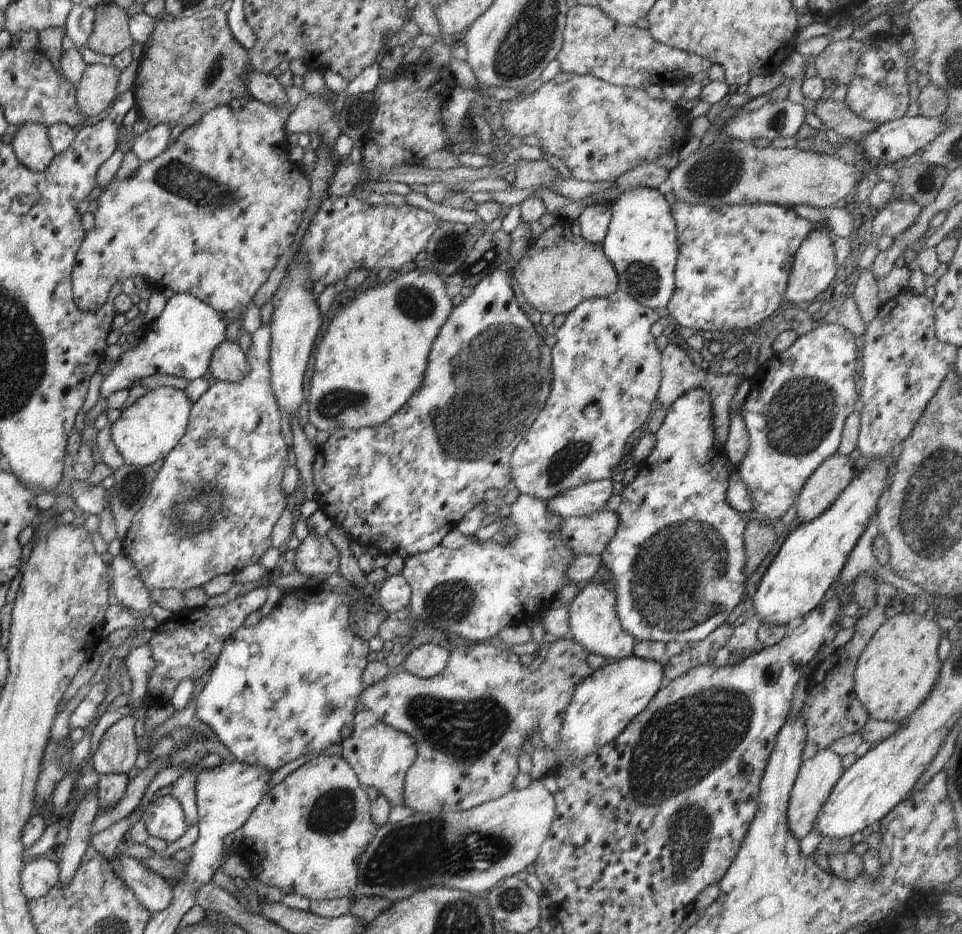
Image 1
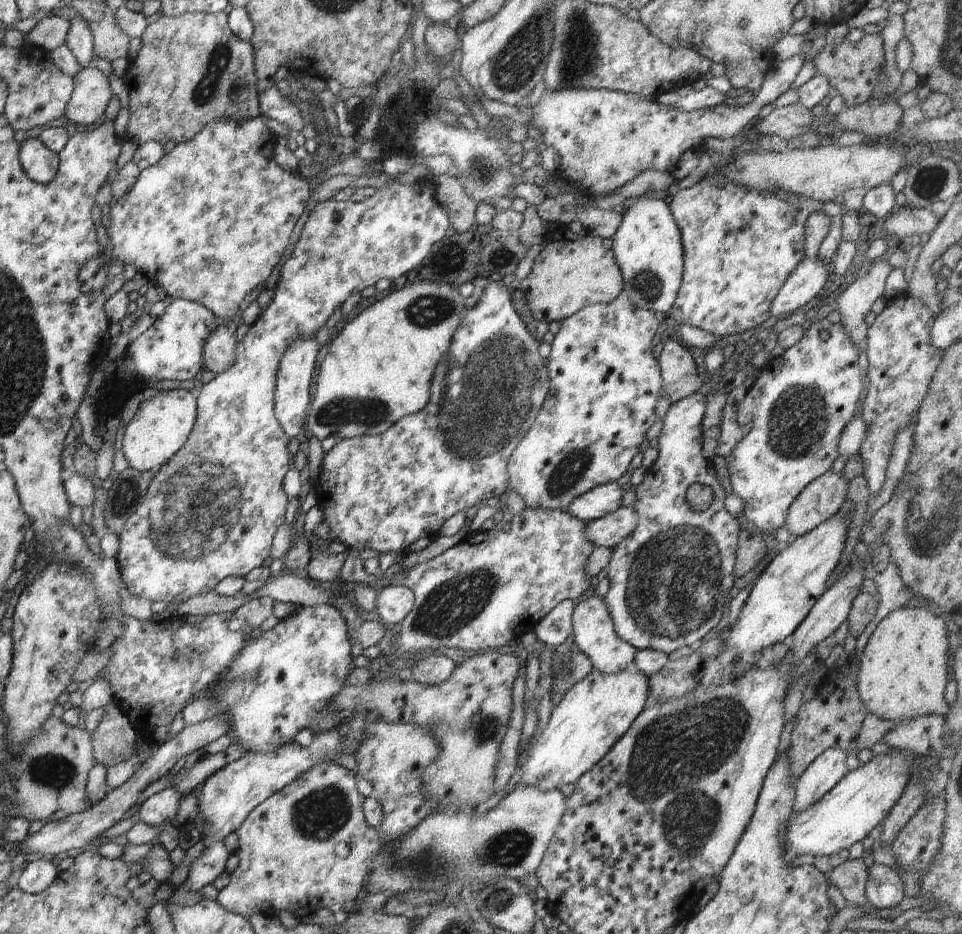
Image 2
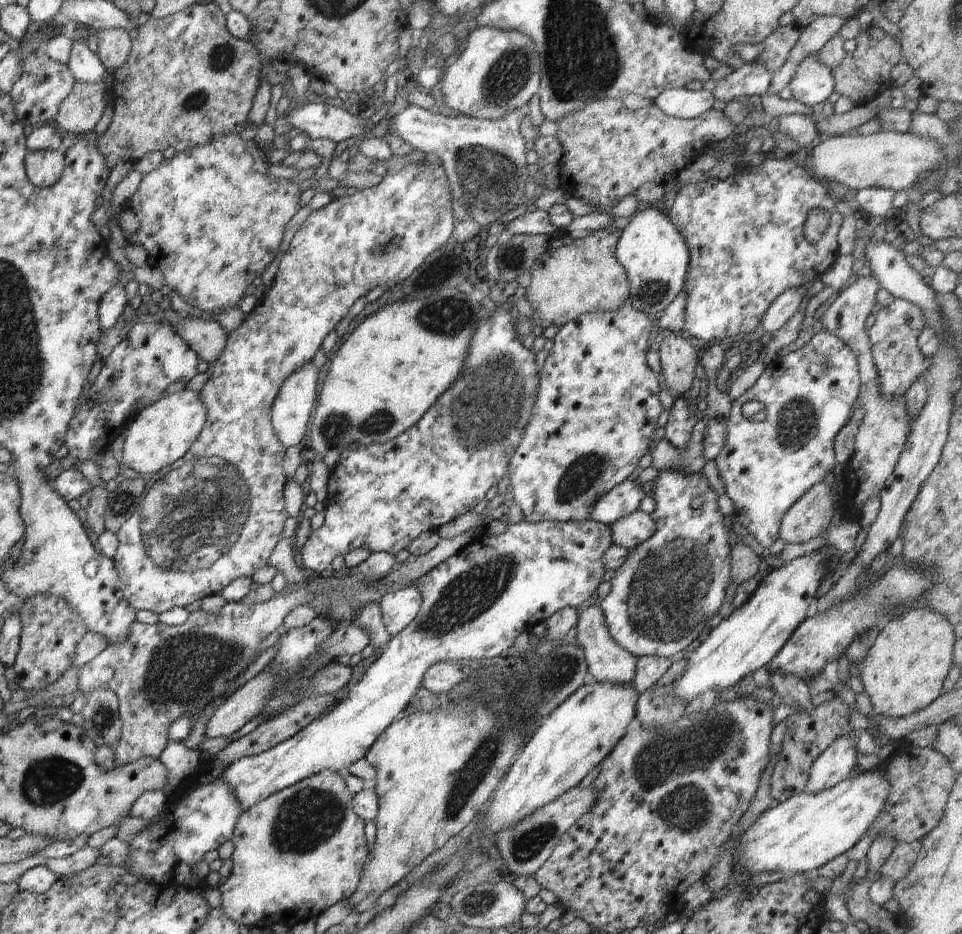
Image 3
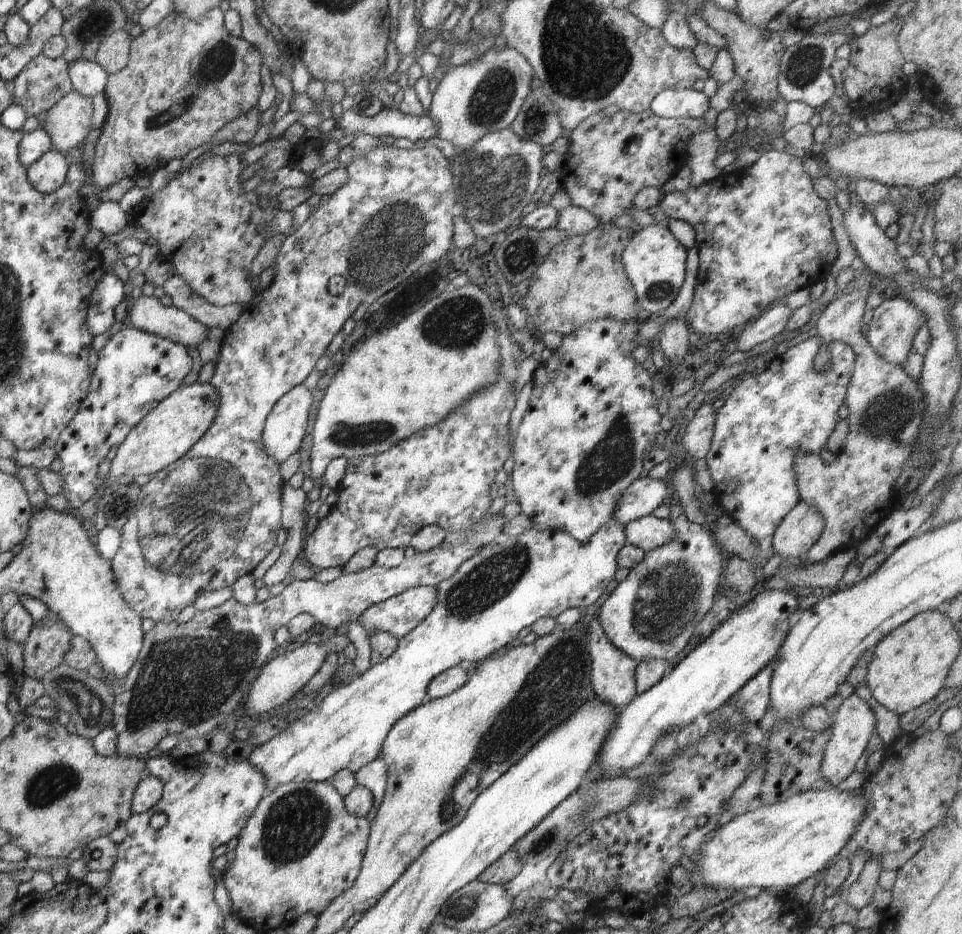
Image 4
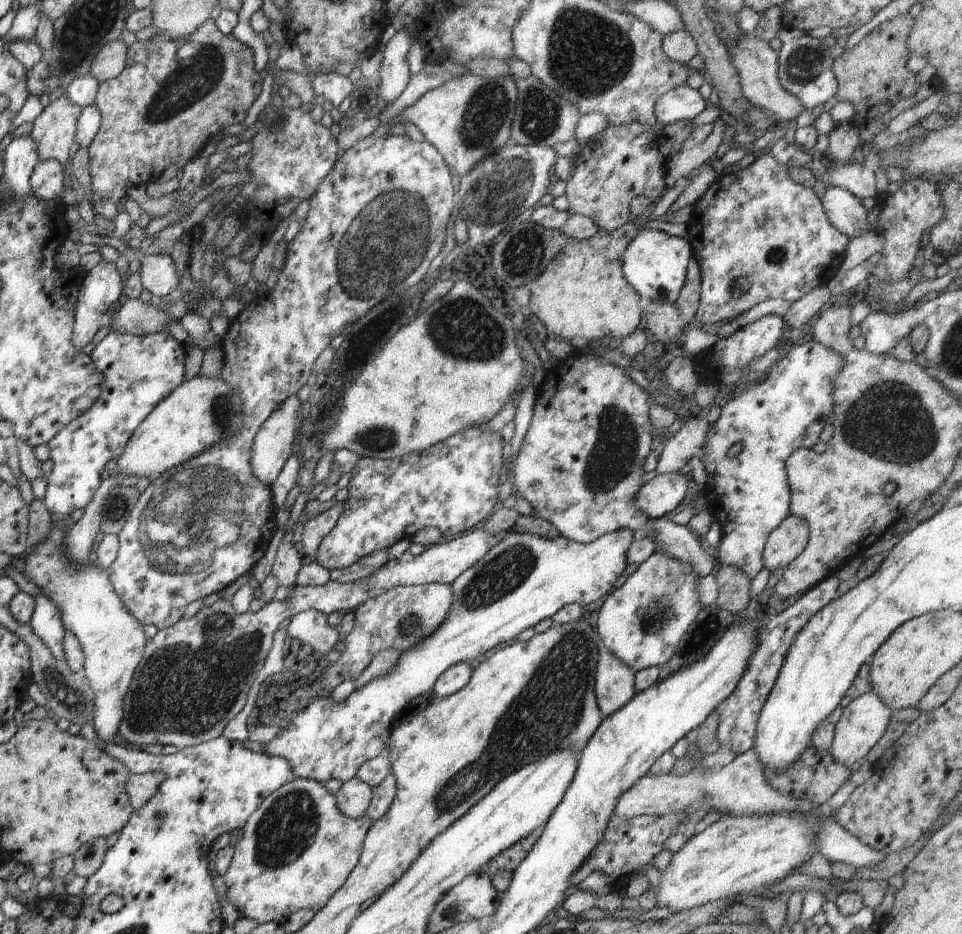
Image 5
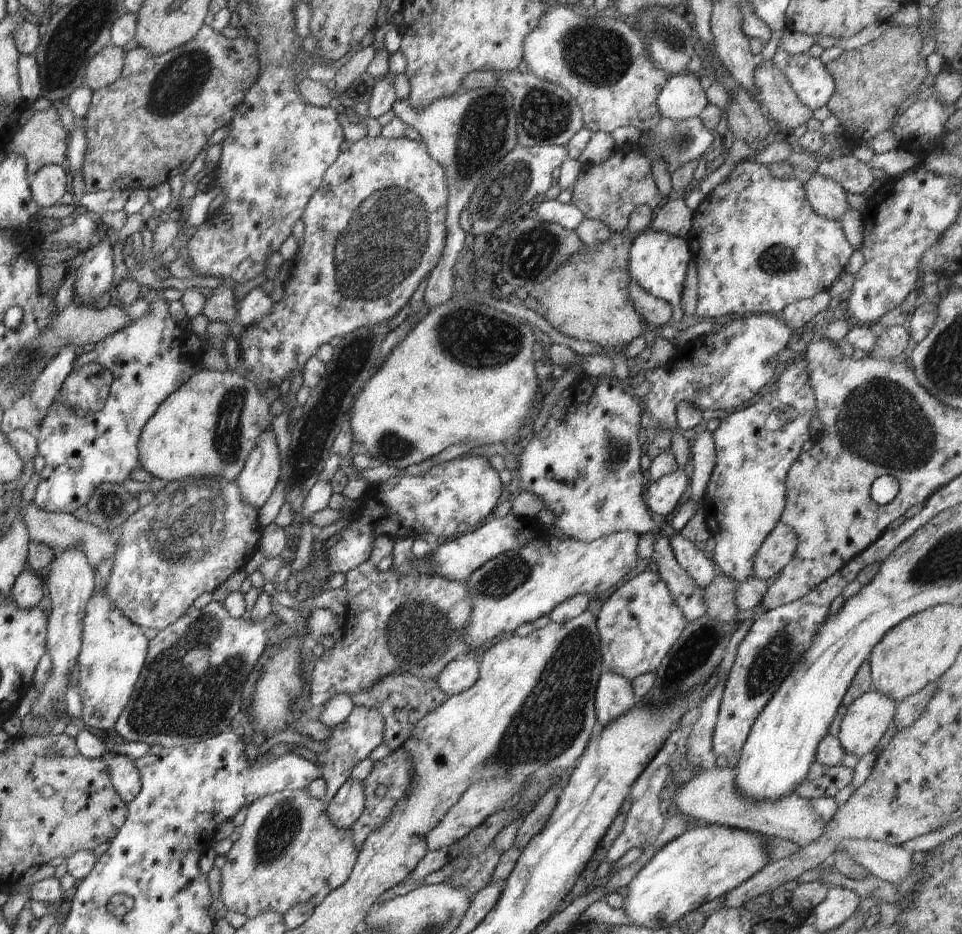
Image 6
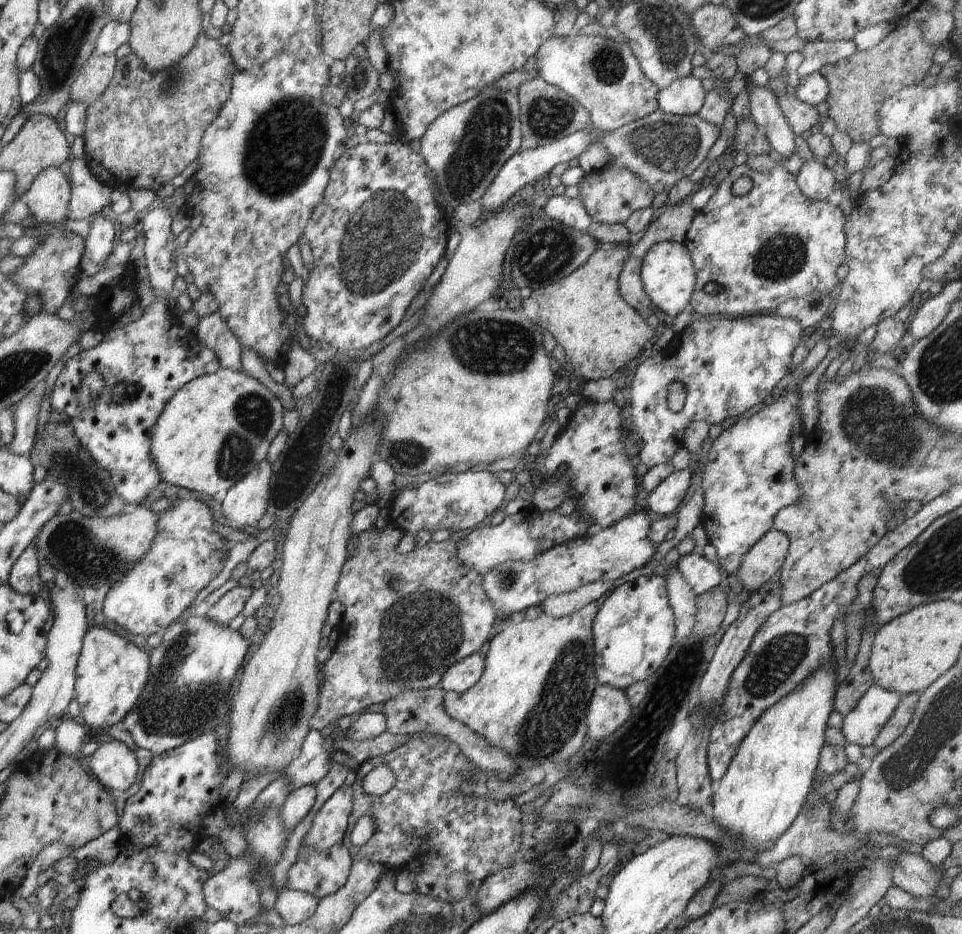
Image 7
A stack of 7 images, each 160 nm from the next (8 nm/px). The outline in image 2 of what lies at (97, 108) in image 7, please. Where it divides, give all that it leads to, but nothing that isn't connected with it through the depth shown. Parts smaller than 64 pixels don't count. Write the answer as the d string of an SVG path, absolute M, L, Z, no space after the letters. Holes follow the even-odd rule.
M225 11L158 16L158 20L146 27L138 55L130 59L128 70L122 73L123 83L129 90L130 117L127 129L120 136L123 141L136 140L139 146L148 141L159 142L162 146L169 140L178 144L190 140L216 119L226 117L243 121L257 117L261 110L254 61L253 46L230 30Z

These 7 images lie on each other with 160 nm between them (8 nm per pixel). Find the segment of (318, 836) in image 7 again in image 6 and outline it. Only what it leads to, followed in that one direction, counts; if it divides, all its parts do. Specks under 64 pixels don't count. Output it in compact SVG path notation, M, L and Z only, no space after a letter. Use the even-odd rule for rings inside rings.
M351 776L327 804L329 821L338 829L350 829L364 812L365 802L364 785Z

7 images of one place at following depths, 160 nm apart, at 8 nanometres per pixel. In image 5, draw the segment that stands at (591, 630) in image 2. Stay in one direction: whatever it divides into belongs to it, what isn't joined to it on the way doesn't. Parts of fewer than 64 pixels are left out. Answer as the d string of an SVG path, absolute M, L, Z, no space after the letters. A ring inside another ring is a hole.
M601 645L597 656L595 695L604 717L626 706L637 695L633 668Z

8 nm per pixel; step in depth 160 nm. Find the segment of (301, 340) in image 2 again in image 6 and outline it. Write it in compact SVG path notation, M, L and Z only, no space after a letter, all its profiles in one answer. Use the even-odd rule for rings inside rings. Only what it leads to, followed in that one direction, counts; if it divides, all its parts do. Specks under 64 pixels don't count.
M272 429L265 430L250 451L244 468L237 476L241 498L258 512L268 500L281 476L282 458Z

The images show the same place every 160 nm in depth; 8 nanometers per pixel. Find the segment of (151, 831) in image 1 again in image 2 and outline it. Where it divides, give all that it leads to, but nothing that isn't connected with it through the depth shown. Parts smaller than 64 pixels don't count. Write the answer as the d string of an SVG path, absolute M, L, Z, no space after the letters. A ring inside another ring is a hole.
M168 787L149 797L141 804L139 820L153 827L164 828L167 823L176 823L178 804L184 796Z

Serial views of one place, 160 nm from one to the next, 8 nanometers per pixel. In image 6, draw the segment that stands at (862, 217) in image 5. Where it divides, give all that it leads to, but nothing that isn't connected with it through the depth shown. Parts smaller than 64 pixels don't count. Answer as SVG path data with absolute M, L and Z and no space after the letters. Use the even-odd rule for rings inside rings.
M814 174L804 186L808 202L820 216L840 221L846 210L850 209L845 198L848 193L836 181Z

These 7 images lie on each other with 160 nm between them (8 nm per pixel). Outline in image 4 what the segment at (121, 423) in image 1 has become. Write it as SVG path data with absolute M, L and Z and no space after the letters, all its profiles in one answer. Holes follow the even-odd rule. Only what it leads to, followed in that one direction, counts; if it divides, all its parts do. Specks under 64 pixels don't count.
M198 382L180 385L178 390L168 395L154 410L151 410L119 445L115 458L111 461L108 476L101 482L103 493L108 482L117 482L118 476L138 476L139 474L156 474L164 467L182 458L195 442L212 426L219 409L219 396L210 384Z

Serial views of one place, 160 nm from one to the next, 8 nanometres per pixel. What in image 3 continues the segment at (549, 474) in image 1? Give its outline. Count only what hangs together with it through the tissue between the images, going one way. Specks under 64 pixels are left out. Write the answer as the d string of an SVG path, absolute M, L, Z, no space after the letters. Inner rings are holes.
M625 302L622 306L611 311L591 312L581 314L578 318L562 325L554 335L554 345L548 353L543 368L539 371L539 393L532 409L532 416L525 426L519 445L516 447L508 465L511 480L511 494L514 502L520 505L528 522L538 521L585 521L590 519L591 508L603 494L632 478L632 471L636 468L640 458L648 453L648 446L659 434L658 416L663 411L658 399L661 388L658 384L659 373L652 371L646 363L646 352L650 350L648 338L652 328L658 326L656 321L650 320L648 315L638 310L632 303Z

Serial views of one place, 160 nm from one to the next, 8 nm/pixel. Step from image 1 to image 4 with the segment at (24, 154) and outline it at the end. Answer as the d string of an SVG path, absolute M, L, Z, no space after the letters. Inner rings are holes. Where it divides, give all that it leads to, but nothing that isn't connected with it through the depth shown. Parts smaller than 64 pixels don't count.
M54 148L26 168L30 184L42 194L52 194L64 184L69 165L64 153Z

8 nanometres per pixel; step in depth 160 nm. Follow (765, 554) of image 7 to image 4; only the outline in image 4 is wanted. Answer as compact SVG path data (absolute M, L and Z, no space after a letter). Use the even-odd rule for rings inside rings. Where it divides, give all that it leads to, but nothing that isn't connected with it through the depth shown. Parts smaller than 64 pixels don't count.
M801 500L776 527L776 532L772 537L774 552L779 554L784 559L784 562L788 558L796 558L796 556L808 552L816 544L824 527L825 522L819 510Z

